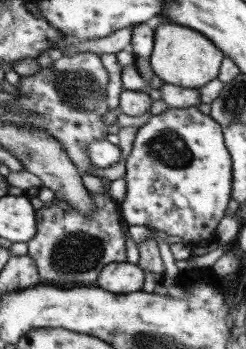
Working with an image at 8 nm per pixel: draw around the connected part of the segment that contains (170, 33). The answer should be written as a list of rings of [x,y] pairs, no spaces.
[[[164,21],[154,30],[149,65],[153,74],[164,83],[199,89],[217,77],[223,57],[223,53],[199,32]]]

